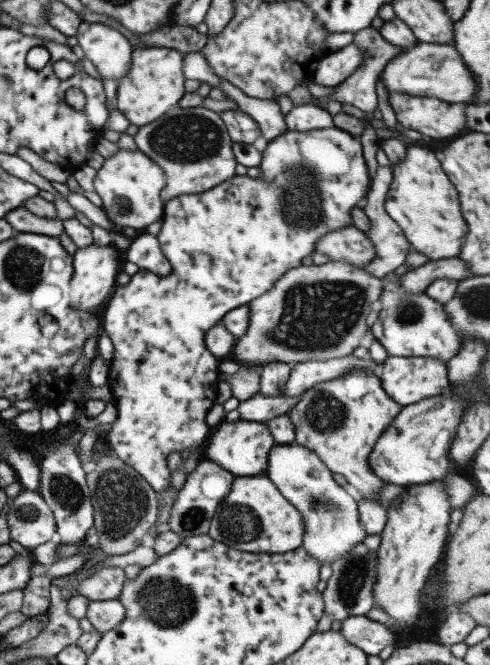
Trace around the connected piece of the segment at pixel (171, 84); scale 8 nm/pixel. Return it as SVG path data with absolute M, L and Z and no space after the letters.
M146 47L133 49L132 64L128 74L118 81L117 109L136 126L150 124L153 120L176 107L186 94L183 73L183 53L168 47Z

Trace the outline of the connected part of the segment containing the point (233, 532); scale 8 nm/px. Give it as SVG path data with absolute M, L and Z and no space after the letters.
M266 475L236 477L230 493L214 513L207 534L218 542L226 543L226 546L234 547L234 550L284 554L302 546L304 518Z

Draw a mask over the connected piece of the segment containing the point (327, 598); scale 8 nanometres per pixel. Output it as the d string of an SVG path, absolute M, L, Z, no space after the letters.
M360 542L346 556L335 561L332 567L332 577L326 581L327 587L322 592L324 612L332 616L332 620L346 620L350 616L360 616L372 610L374 604L374 583L376 583L375 567L378 552L370 551Z

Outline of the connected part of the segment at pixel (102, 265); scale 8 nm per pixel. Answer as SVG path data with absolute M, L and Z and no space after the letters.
M90 244L86 248L77 249L74 253L74 273L70 281L70 308L84 310L84 312L94 311L96 306L100 306L110 292L114 290L117 283L118 272L118 255L116 246L96 246Z

